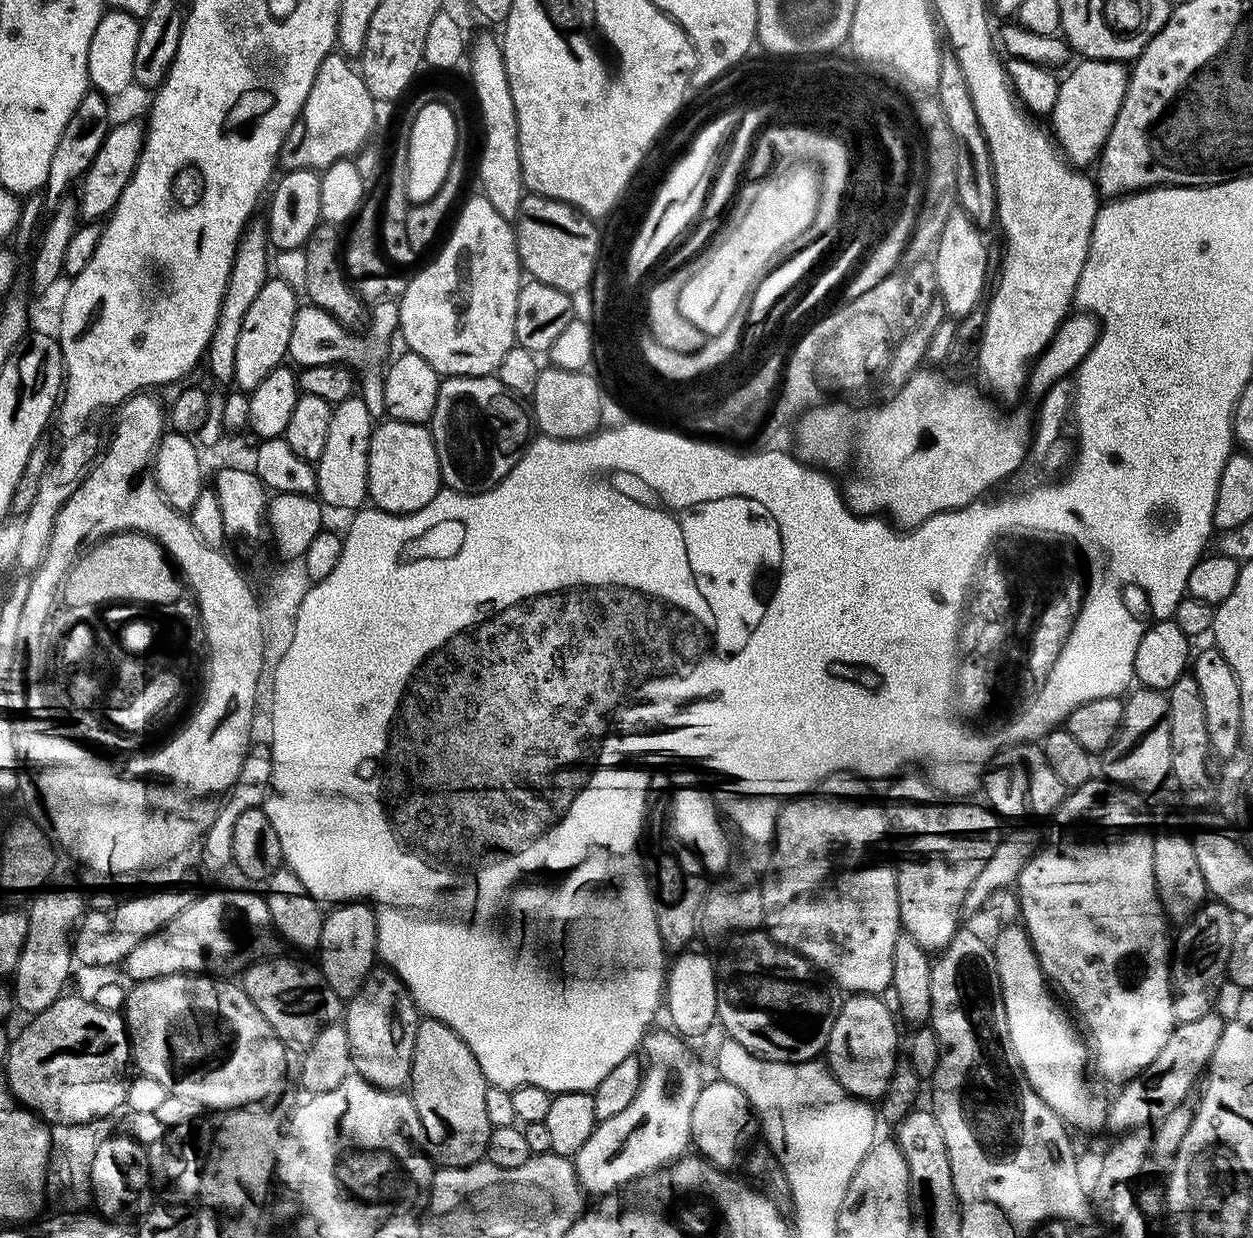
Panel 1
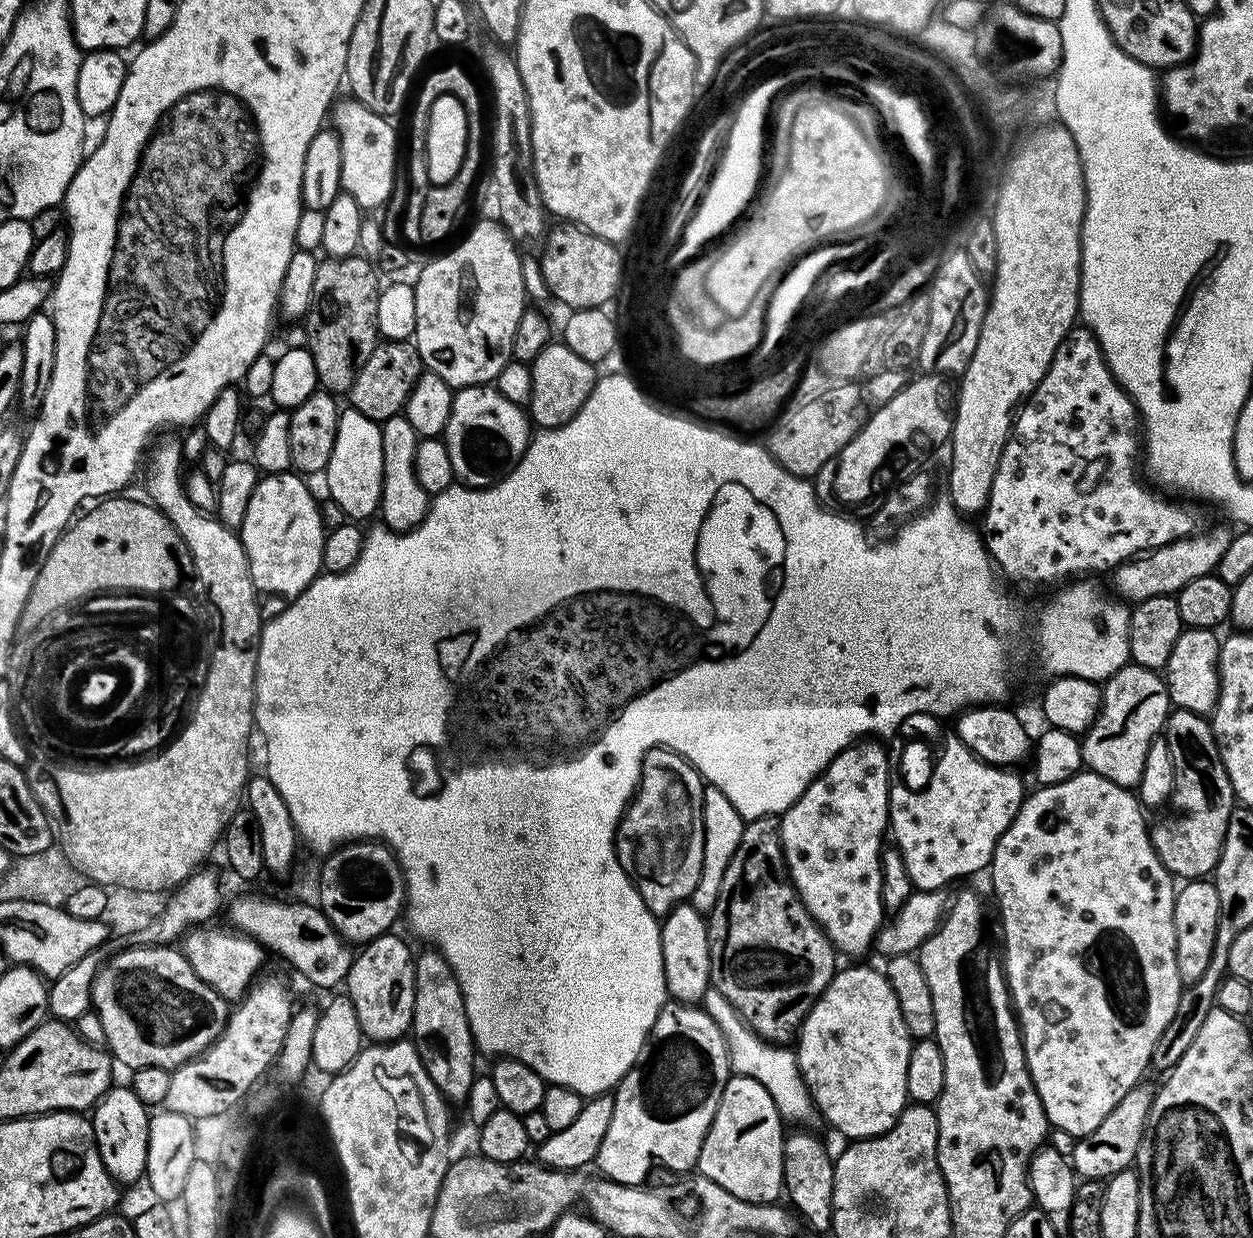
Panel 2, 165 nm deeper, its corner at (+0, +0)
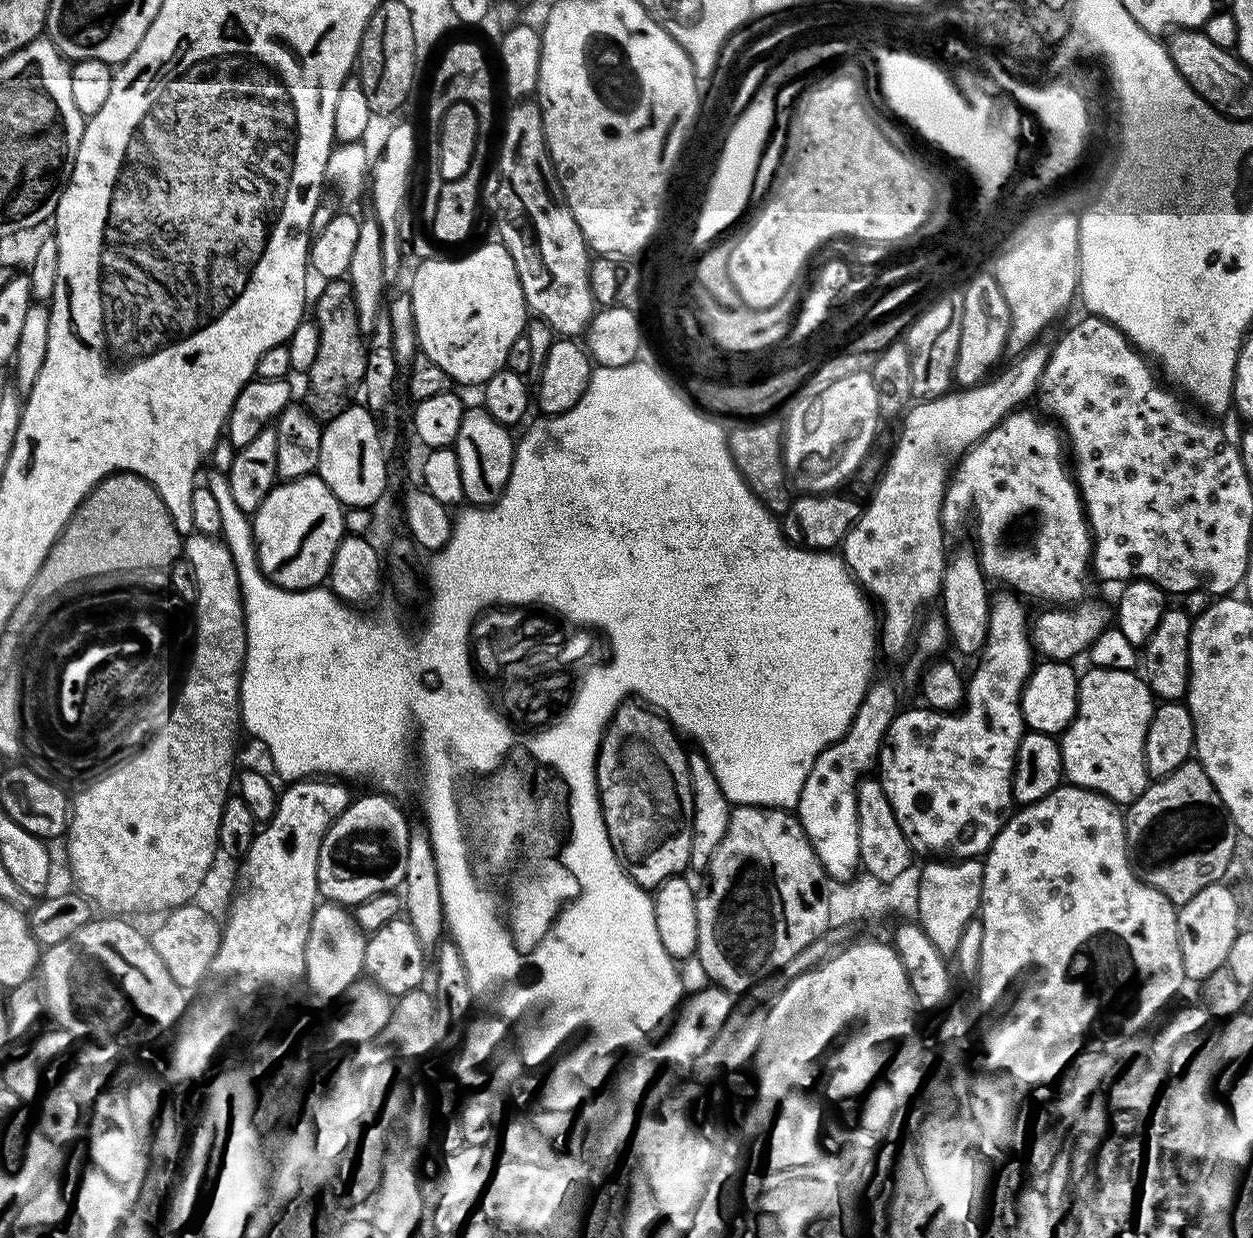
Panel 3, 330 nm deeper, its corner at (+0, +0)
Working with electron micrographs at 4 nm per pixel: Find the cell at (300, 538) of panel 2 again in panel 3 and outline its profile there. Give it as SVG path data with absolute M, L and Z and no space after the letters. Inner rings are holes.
M319 474L277 483L251 517L261 574L290 592L303 592L306 588L323 585L332 569L334 550L338 550L346 535L345 511L345 505Z

